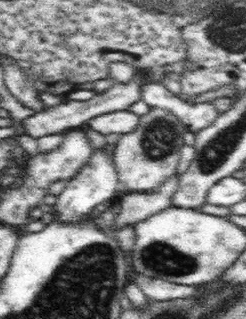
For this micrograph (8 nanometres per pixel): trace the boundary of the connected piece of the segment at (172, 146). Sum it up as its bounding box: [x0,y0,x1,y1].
[114,107,189,192]

